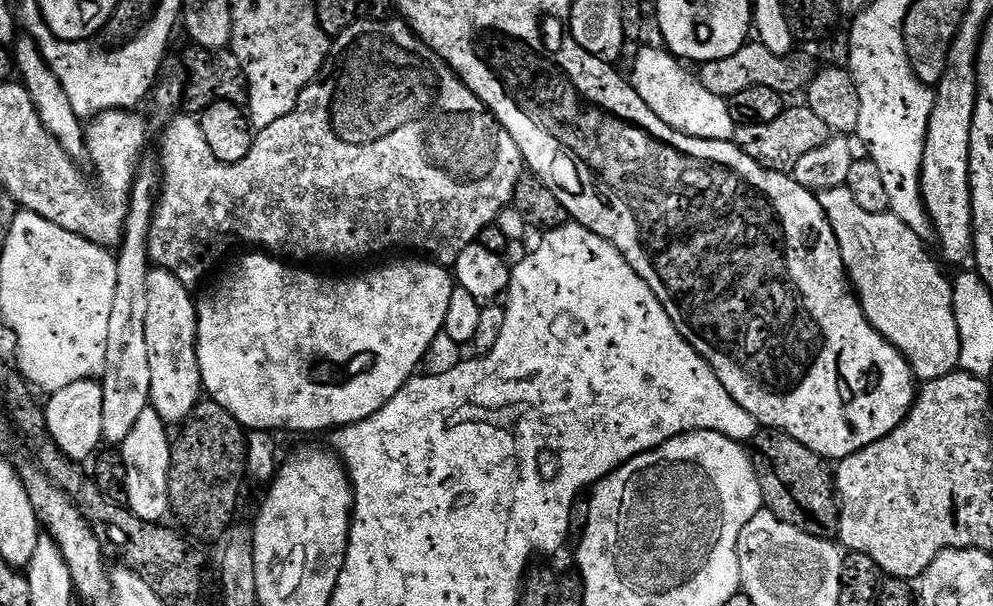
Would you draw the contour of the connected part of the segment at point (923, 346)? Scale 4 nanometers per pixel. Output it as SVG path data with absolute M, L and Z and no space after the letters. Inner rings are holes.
M846 186L819 193L819 198L840 243L848 279L860 301L864 317L906 357L917 381L931 382L948 375L957 367L960 358L959 329L952 309L952 284L932 261L926 240L888 210L868 213L858 206L855 196Z

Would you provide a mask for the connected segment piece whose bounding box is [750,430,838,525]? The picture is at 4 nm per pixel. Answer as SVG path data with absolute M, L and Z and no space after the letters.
M760 430L750 441L754 449L754 463L761 485L781 484L788 496L809 516L820 524L835 525L838 520L838 497L834 491L834 476L829 465L793 436L775 430Z

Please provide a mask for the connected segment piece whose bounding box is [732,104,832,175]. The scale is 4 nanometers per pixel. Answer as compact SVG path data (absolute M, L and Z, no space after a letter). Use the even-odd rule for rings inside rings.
M801 104L801 106L787 107L783 114L772 122L737 125L732 140L764 169L791 175L799 158L808 154L810 150L824 145L826 141L831 139L831 136L832 131L826 126L826 122L822 118L818 118L812 108Z

